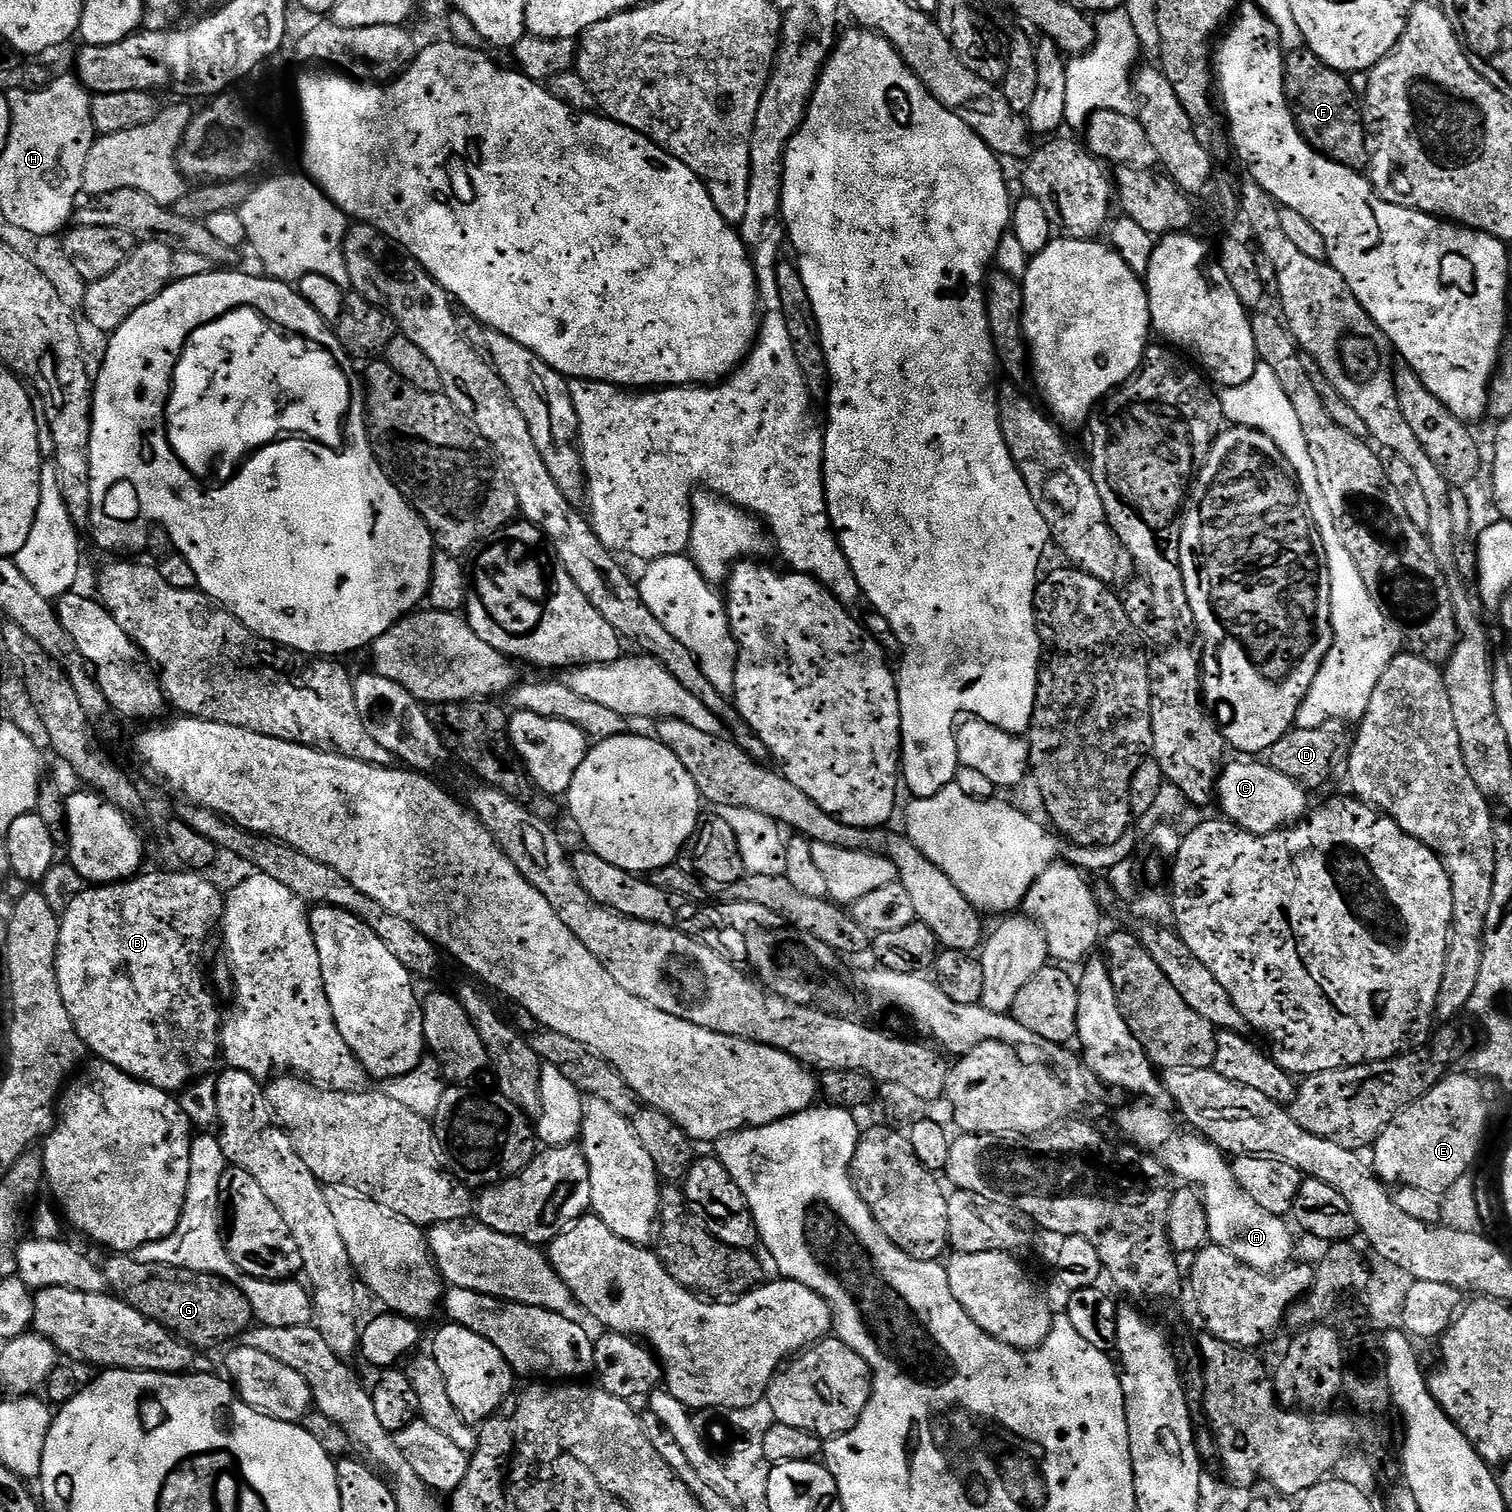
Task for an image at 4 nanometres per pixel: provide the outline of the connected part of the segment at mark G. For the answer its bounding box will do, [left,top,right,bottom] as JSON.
[102,1254,253,1349]

